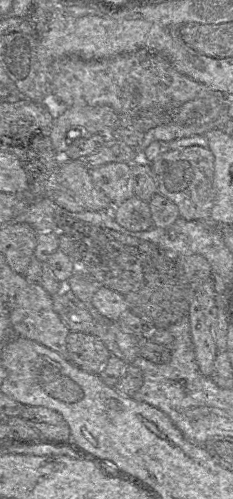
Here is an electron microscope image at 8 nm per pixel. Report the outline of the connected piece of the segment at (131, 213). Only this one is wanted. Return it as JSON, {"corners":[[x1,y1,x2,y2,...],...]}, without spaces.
{"corners":[[135,196,112,208,112,216,121,227,129,231,142,232,154,228,149,203]]}

